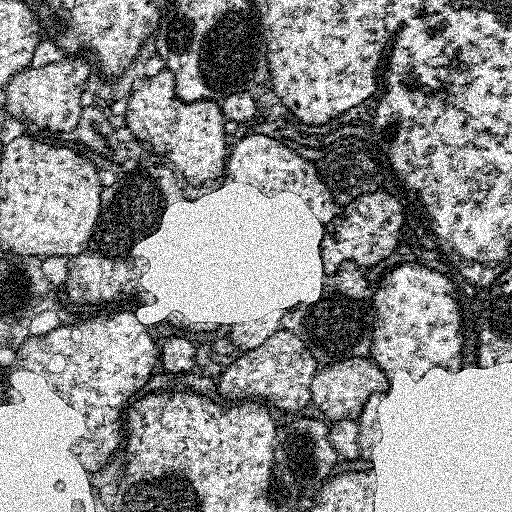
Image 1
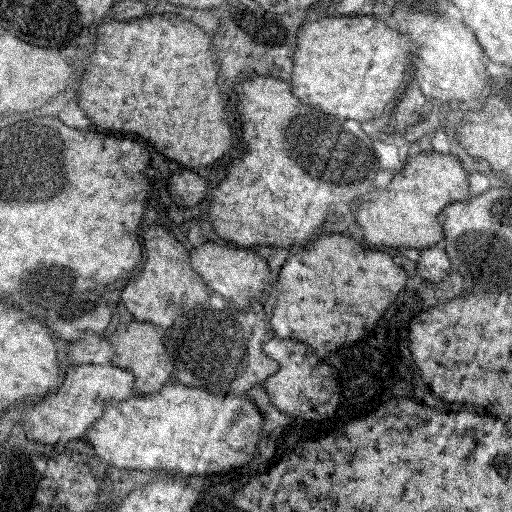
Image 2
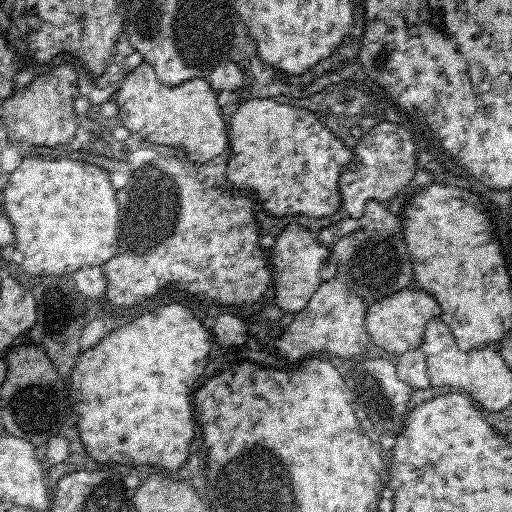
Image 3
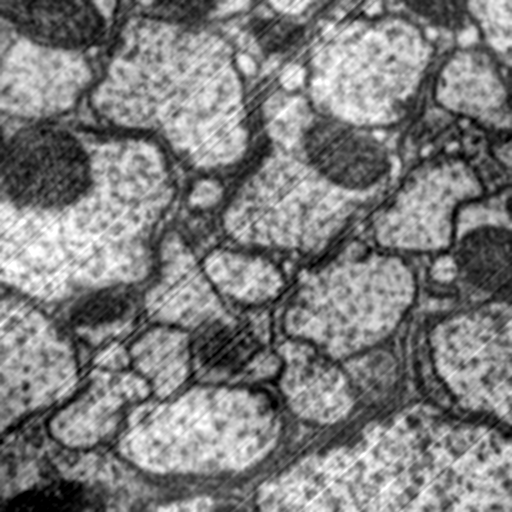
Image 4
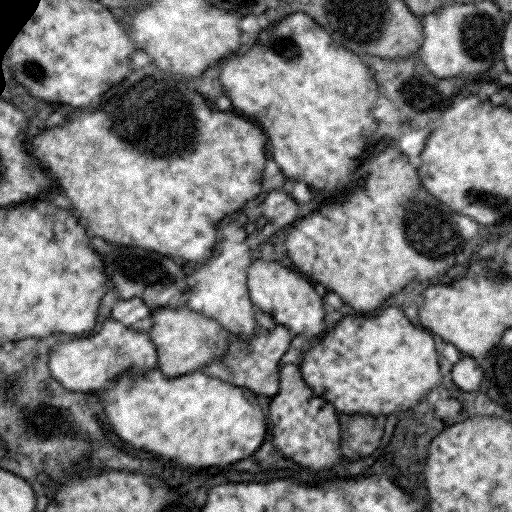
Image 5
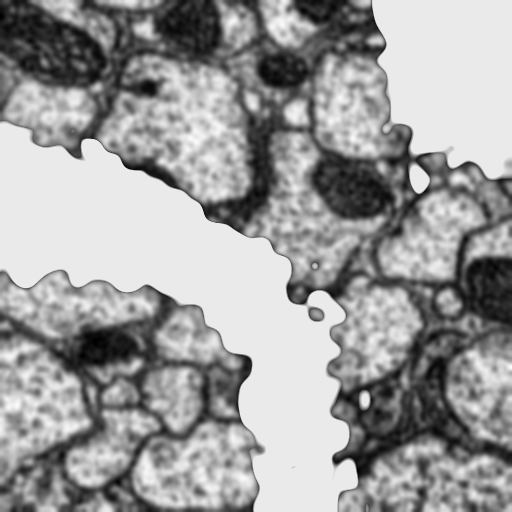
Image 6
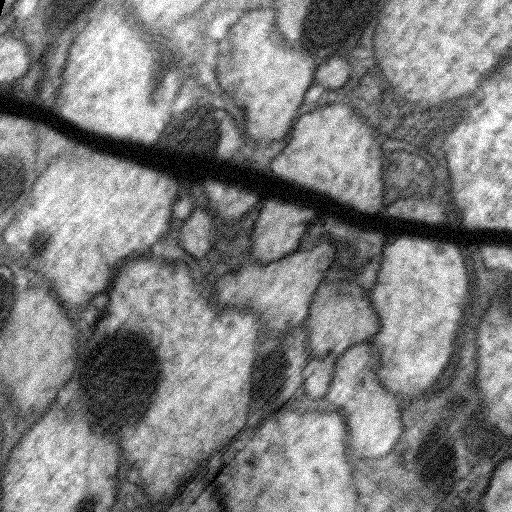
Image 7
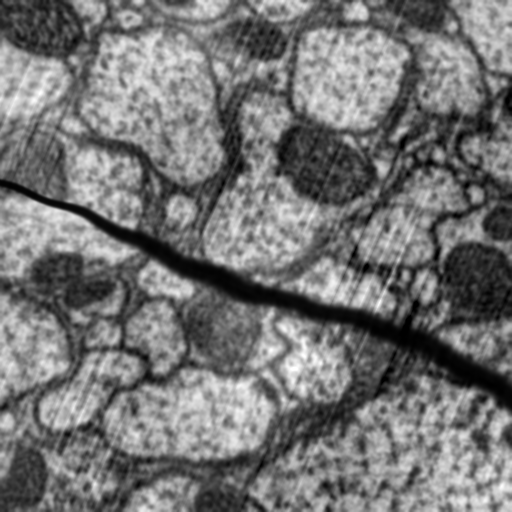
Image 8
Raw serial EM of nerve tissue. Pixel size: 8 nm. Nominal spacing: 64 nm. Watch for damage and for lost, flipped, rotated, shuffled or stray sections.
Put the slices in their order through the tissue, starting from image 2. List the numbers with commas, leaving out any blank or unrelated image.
2, 8, 1, 3, 4, 6, 7, 5

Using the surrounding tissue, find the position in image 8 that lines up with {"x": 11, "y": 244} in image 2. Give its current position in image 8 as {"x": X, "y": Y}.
{"x": 15, "y": 235}

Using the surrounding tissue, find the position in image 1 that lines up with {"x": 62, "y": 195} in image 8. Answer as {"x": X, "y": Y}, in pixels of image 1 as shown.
{"x": 180, "y": 483}

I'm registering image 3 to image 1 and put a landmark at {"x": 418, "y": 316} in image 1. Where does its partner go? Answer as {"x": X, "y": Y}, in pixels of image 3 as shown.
{"x": 453, "y": 238}

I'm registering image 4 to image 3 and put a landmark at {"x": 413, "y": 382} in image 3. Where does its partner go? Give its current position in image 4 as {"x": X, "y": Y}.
{"x": 94, "y": 351}

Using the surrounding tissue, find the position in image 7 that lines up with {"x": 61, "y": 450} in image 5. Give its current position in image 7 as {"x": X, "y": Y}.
{"x": 462, "y": 433}

